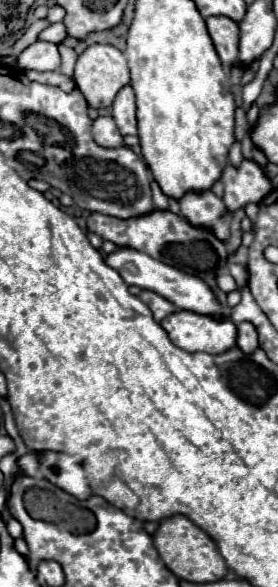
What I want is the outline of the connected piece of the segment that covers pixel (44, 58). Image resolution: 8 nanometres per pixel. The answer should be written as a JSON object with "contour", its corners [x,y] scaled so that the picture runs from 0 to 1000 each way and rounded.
{"contour":[[[129,70],[108,80],[94,80],[65,94],[65,114],[79,121],[122,118],[122,121],[201,121],[216,114],[216,90],[209,77],[173,70]]]}

